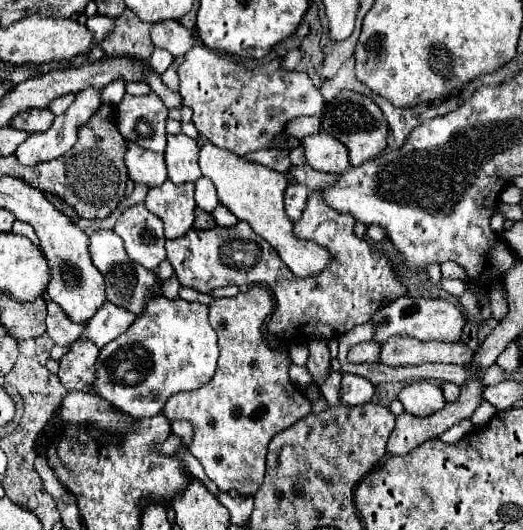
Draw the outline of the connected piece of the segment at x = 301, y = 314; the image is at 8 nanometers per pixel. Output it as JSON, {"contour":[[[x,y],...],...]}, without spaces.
{"contour":[[[314,190],[308,196],[308,206],[302,218],[296,222],[298,236],[316,240],[334,256],[332,264],[322,274],[310,278],[292,276],[278,252],[264,238],[260,238],[248,222],[238,222],[230,228],[192,228],[188,234],[176,240],[166,240],[166,252],[180,284],[198,292],[224,288],[230,284],[272,286],[270,292],[276,306],[268,322],[268,330],[270,334],[278,334],[280,340],[302,340],[304,334],[308,340],[314,336],[326,338],[328,332],[328,338],[338,338],[354,326],[368,322],[376,310],[384,308],[384,304],[390,304],[408,292],[406,282],[394,272],[390,258],[372,242],[358,238],[354,234],[354,224],[356,220],[352,220],[352,216],[344,216],[344,212],[328,208],[328,204],[320,200],[320,190]]]}

